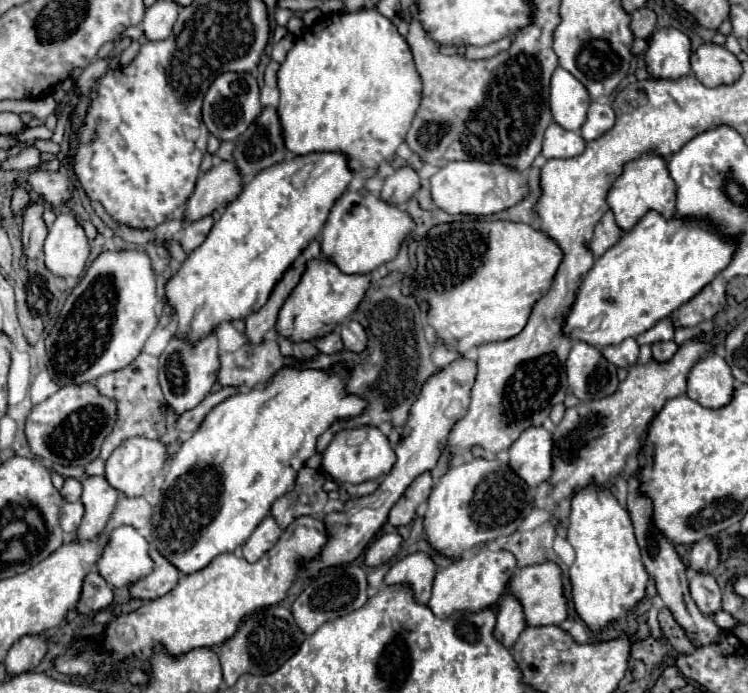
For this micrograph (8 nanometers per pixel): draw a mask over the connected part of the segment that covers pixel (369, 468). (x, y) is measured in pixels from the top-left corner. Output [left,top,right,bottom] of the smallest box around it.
[323,427,395,483]

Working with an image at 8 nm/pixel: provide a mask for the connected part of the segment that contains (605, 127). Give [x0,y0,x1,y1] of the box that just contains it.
[581,103,615,141]

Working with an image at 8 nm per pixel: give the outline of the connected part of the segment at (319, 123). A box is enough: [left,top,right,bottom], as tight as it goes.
[277,11,421,173]

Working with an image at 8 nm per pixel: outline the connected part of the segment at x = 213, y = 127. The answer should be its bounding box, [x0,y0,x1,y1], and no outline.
[203,73,261,141]

